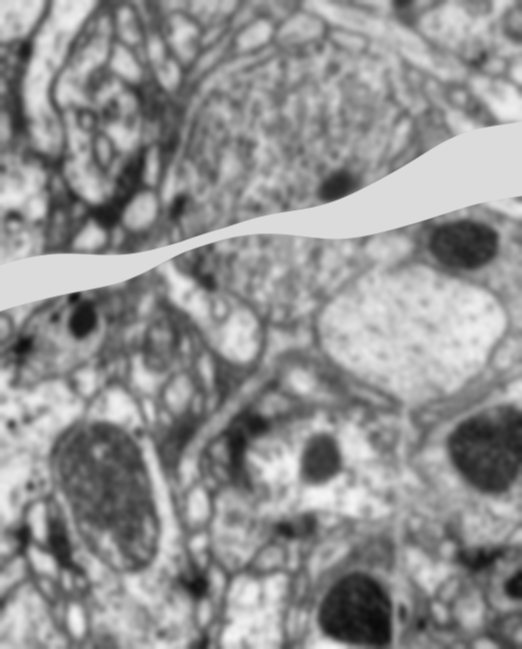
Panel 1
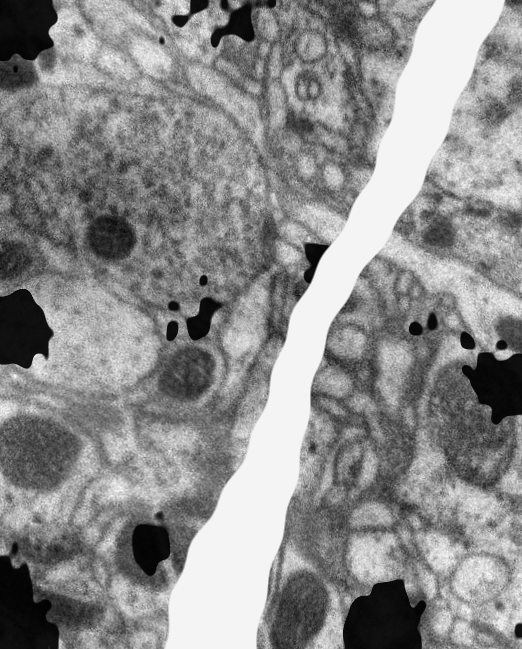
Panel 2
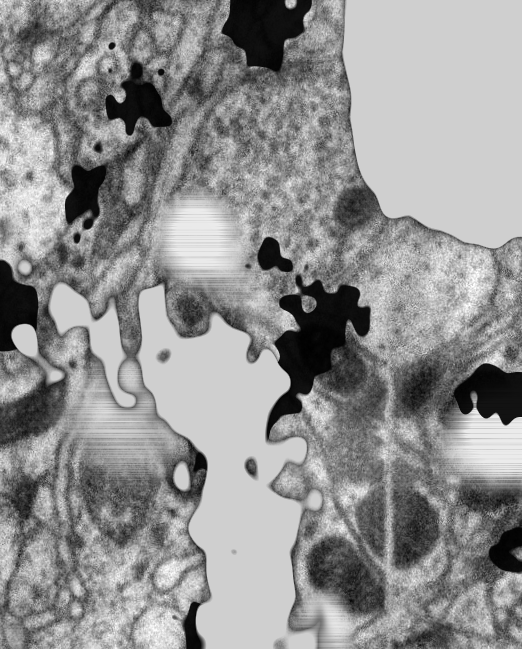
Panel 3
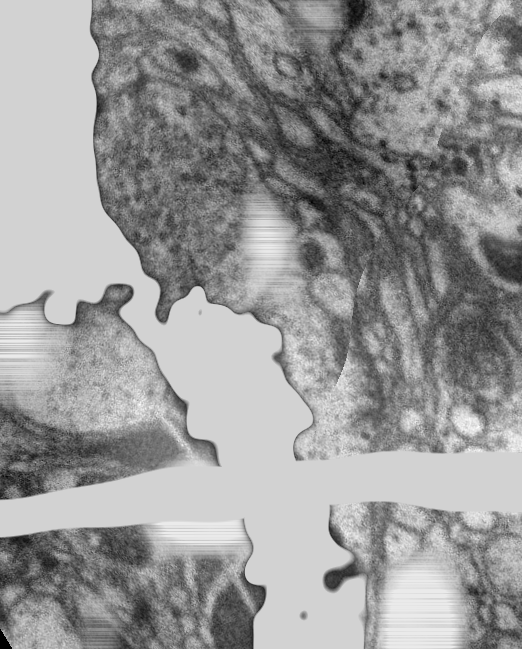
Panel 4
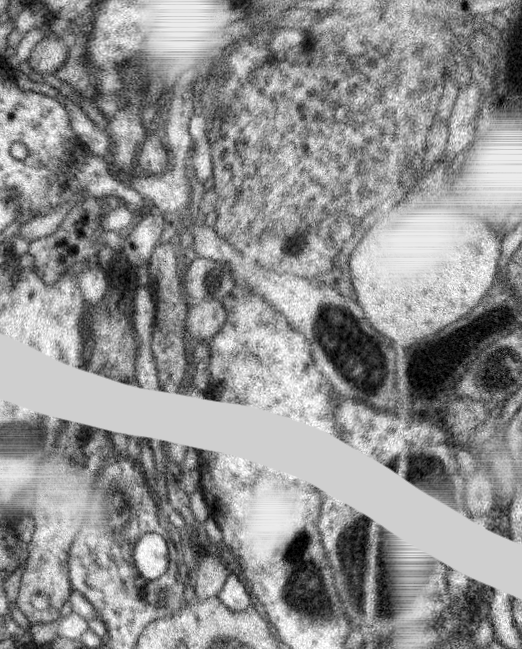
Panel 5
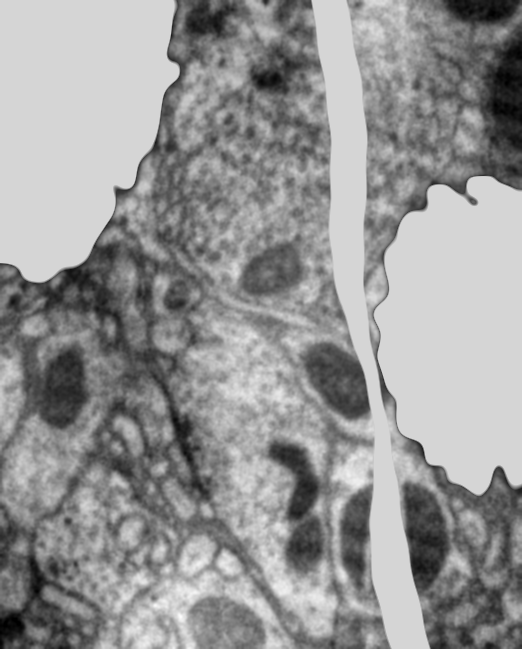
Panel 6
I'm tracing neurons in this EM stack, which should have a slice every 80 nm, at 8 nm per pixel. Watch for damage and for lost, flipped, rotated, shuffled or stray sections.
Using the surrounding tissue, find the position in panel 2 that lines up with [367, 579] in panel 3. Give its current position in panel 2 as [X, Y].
[282, 620]

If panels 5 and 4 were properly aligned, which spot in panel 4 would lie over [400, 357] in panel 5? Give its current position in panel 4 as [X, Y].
[167, 424]

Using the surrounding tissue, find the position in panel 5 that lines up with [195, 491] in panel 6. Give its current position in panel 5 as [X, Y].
[204, 516]

